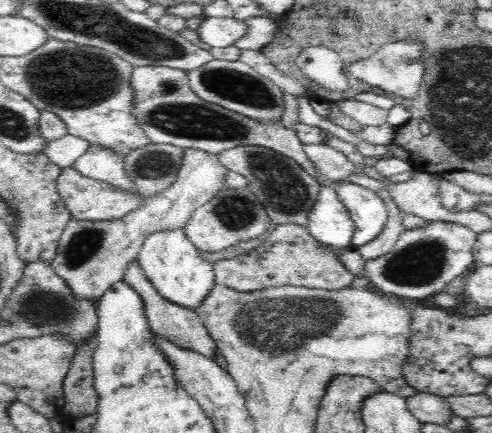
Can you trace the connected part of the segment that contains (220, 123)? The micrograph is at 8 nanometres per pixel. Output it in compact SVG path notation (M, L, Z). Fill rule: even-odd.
M165 65L133 66L129 83L134 90L134 117L152 143L168 143L184 149L200 149L216 155L232 147L264 146L294 159L321 185L332 188L338 185L336 180L324 178L316 170L295 130L286 128L280 119L276 123L262 123L215 103L203 101L191 90L184 69Z

